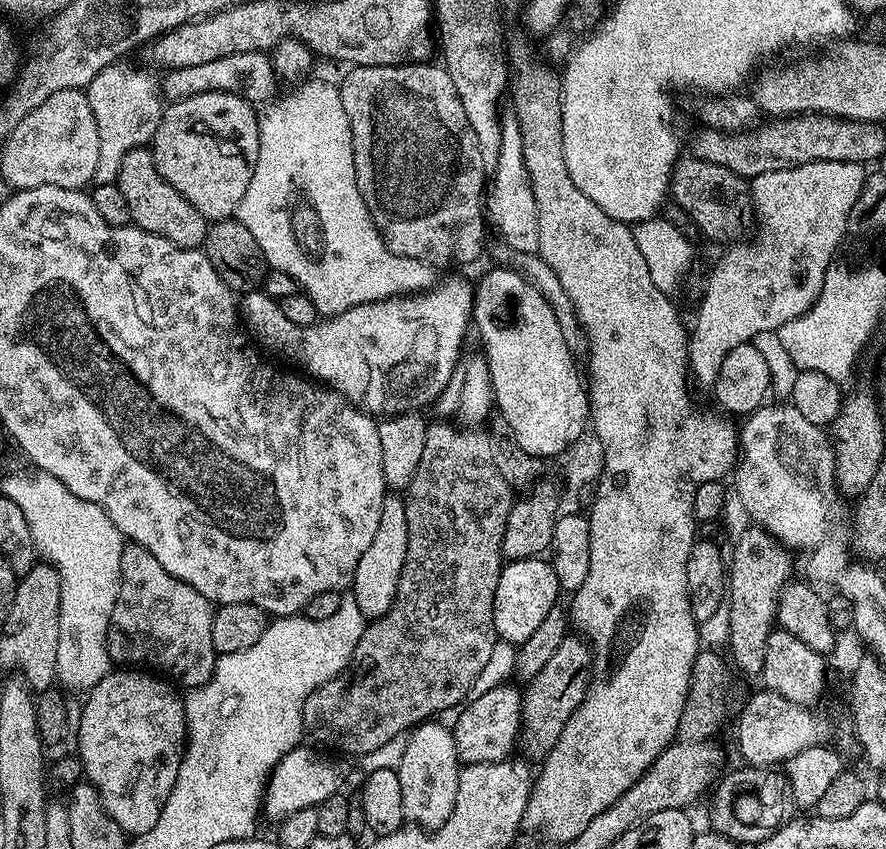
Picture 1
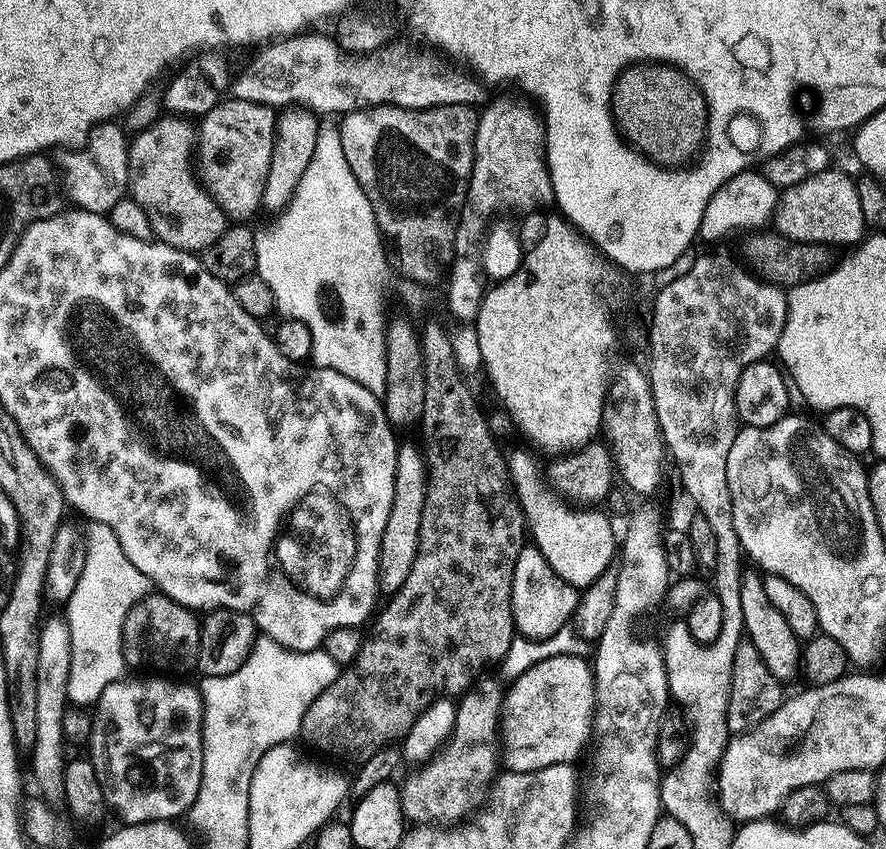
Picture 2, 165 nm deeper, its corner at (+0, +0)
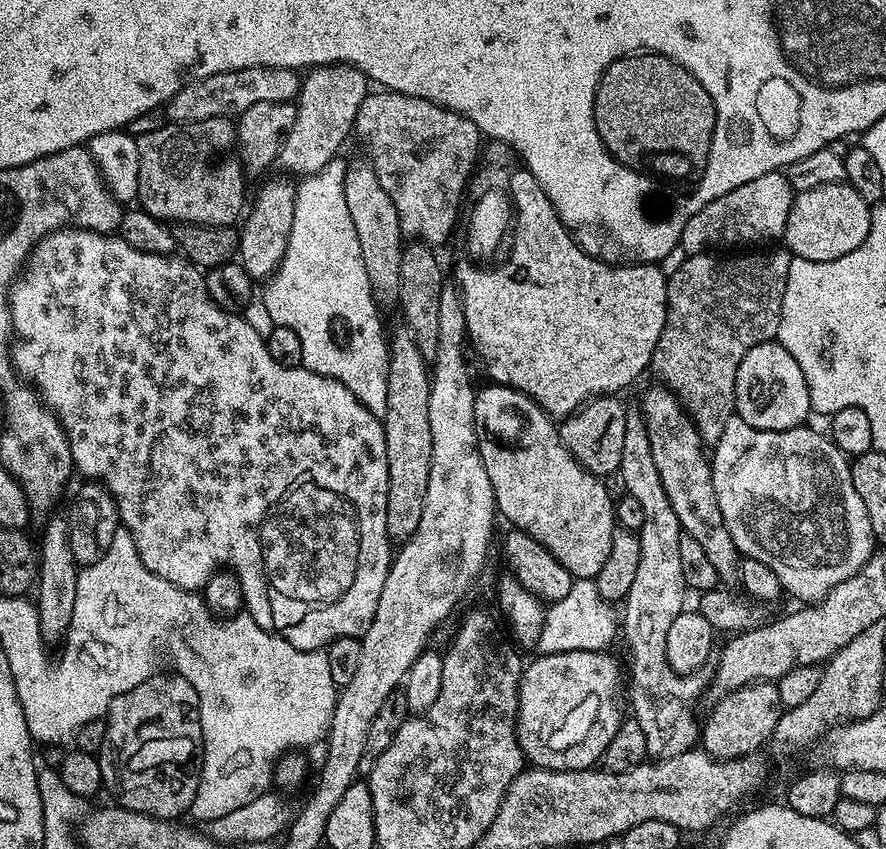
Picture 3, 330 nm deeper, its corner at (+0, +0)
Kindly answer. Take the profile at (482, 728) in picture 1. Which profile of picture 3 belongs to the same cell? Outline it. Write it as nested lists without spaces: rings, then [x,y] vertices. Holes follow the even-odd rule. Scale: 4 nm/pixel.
[[[607,651],[601,652],[570,652],[570,653],[554,653],[550,655],[537,655],[537,660],[532,665],[523,669],[520,677],[520,701],[518,702],[518,710],[516,711],[516,737],[520,743],[520,748],[524,751],[525,761],[529,765],[537,768],[549,768],[552,772],[566,772],[569,770],[579,769],[588,760],[588,752],[596,758],[603,757],[606,746],[610,746],[610,738],[614,738],[614,734],[619,730],[622,723],[622,715],[620,716],[620,668],[616,665],[616,660],[612,656],[608,656]],[[592,736],[592,745],[587,748],[584,743]]]

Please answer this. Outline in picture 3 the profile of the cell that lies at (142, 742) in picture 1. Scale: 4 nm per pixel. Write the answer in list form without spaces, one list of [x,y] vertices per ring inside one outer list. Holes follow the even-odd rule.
[[[170,674],[152,675],[149,680],[134,686],[134,690],[113,699],[106,713],[106,738],[98,753],[103,787],[117,796],[119,807],[162,820],[180,818],[194,802],[203,762],[203,736],[199,718],[199,698],[186,678]]]

